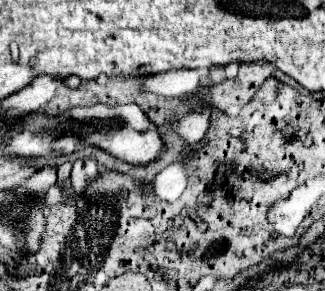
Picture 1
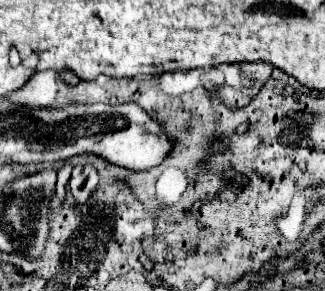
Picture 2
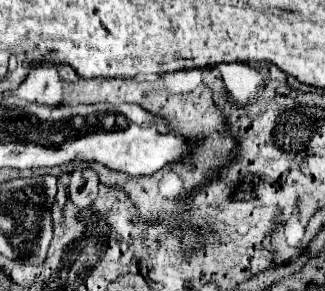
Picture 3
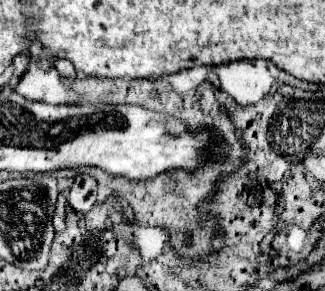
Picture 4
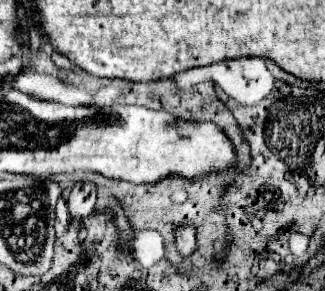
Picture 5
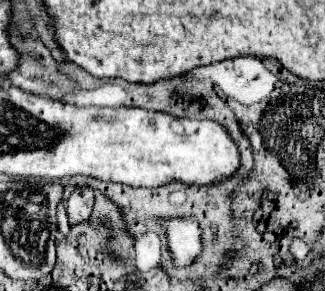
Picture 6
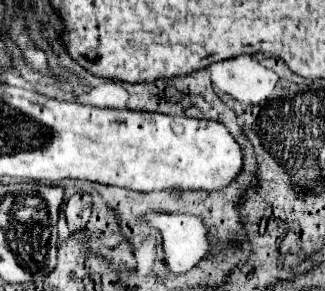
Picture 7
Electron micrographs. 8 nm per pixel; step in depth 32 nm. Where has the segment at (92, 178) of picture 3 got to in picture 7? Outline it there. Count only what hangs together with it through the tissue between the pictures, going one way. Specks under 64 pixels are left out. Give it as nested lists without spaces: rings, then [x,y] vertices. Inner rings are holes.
[[[76,192],[66,202],[64,212],[66,212],[66,220],[68,220],[68,226],[70,226],[72,232],[78,230],[78,228],[84,228],[88,224],[90,212],[92,212],[92,196],[86,194],[86,192],[84,194]]]

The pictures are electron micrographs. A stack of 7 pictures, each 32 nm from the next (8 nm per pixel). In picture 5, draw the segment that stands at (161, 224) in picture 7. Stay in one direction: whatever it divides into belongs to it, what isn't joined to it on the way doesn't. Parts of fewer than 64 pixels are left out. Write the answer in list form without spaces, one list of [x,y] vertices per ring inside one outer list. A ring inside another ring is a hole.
[[[178,226],[176,228],[176,248],[182,256],[188,256],[196,250],[196,228]]]

